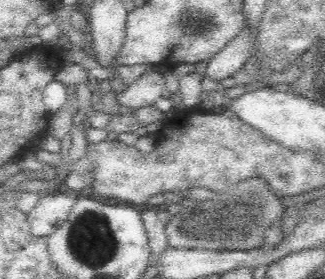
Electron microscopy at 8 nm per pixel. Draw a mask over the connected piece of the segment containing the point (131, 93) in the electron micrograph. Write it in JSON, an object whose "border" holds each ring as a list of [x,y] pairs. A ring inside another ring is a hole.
{"border":[[[149,68],[131,85],[125,86],[123,91],[117,94],[117,102],[132,110],[148,105],[153,106],[165,90],[164,78],[164,75],[151,71]]]}

